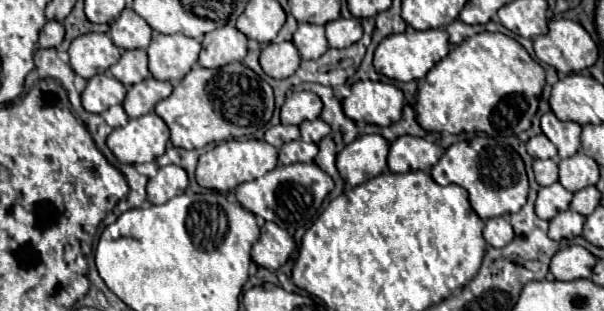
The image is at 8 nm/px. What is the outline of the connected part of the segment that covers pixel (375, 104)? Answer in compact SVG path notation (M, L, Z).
M359 80L351 86L351 94L347 98L343 98L343 112L355 122L365 120L367 124L389 126L401 118L401 110L403 110L403 92L393 84Z

